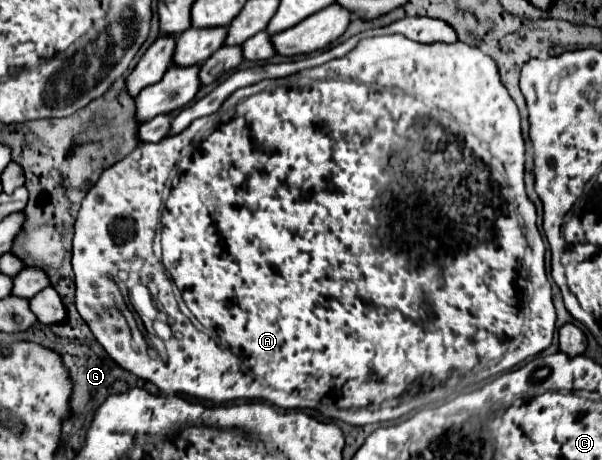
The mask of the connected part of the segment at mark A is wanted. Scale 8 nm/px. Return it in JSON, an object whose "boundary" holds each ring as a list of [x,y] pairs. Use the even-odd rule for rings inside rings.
{"boundary":[[[386,35],[386,37],[372,37],[372,39],[362,39],[362,41],[360,41],[360,43],[358,43],[358,47],[356,47],[356,49],[352,49],[352,51],[350,51],[350,53],[348,53],[348,55],[344,55],[344,57],[340,57],[340,59],[334,59],[334,61],[328,61],[328,63],[326,63],[326,65],[320,65],[320,67],[314,67],[314,69],[306,69],[306,71],[300,71],[300,73],[298,73],[298,75],[292,75],[292,77],[286,77],[286,79],[266,79],[266,81],[260,81],[260,83],[256,83],[256,85],[250,85],[250,87],[242,87],[242,89],[238,89],[238,91],[234,91],[234,93],[232,93],[232,95],[230,95],[230,97],[228,97],[228,99],[226,99],[226,101],[224,101],[224,103],[222,103],[222,107],[220,107],[220,109],[218,109],[218,111],[216,111],[216,113],[212,113],[212,115],[208,115],[208,117],[200,117],[200,119],[196,119],[196,121],[194,121],[194,123],[192,123],[192,125],[190,125],[190,127],[188,127],[188,129],[184,129],[184,131],[182,131],[182,133],[180,133],[180,135],[176,135],[176,137],[166,137],[166,139],[162,139],[162,141],[158,141],[158,143],[140,143],[140,145],[138,145],[138,149],[134,149],[134,151],[132,151],[132,153],[130,153],[130,155],[126,155],[126,159],[122,159],[122,161],[118,161],[118,163],[116,163],[116,165],[112,165],[112,167],[110,167],[110,169],[106,169],[106,171],[104,171],[104,173],[102,173],[102,177],[100,177],[100,179],[98,179],[98,181],[96,181],[96,185],[94,185],[94,187],[92,187],[92,189],[90,189],[90,191],[88,191],[88,195],[86,195],[86,197],[84,197],[84,201],[82,201],[82,207],[80,207],[80,211],[78,211],[78,227],[76,227],[76,235],[74,235],[74,249],[72,249],[72,267],[74,267],[74,275],[76,275],[76,309],[78,309],[78,313],[80,313],[80,317],[82,317],[82,319],[84,319],[84,321],[86,321],[86,325],[88,325],[88,327],[90,327],[90,331],[92,331],[92,333],[94,333],[94,337],[96,337],[96,339],[98,339],[98,343],[100,343],[100,345],[102,345],[102,347],[104,347],[104,349],[106,349],[106,353],[108,353],[108,355],[110,355],[110,359],[114,359],[114,361],[116,361],[116,363],[118,363],[118,365],[120,365],[120,367],[124,367],[124,369],[128,369],[128,371],[132,371],[132,373],[134,373],[134,375],[138,375],[138,377],[142,377],[142,379],[146,379],[146,381],[150,381],[150,383],[154,383],[154,385],[156,385],[156,387],[158,387],[158,389],[160,389],[160,391],[162,391],[162,393],[184,393],[184,395],[190,395],[190,397],[196,397],[196,399],[210,399],[210,401],[214,401],[214,403],[228,403],[228,401],[234,401],[234,399],[262,399],[262,401],[270,401],[270,403],[274,403],[274,405],[278,405],[278,407],[284,407],[284,409],[306,409],[306,407],[308,407],[308,409],[318,409],[318,411],[320,411],[320,413],[324,413],[324,415],[326,415],[326,417],[330,417],[330,419],[340,419],[340,421],[344,421],[344,423],[350,423],[350,425],[368,425],[368,423],[380,423],[380,421],[394,421],[394,419],[398,419],[398,417],[402,417],[402,415],[404,415],[404,413],[408,413],[408,411],[410,411],[410,409],[400,409],[400,407],[402,407],[402,403],[400,403],[400,405],[398,405],[398,407],[392,407],[392,409],[368,409],[368,407],[378,407],[378,405],[380,405],[380,403],[384,403],[384,401],[404,401],[404,403],[406,403],[406,401],[410,401],[410,397],[416,397],[416,395],[422,395],[422,393],[426,393],[426,389],[432,389],[432,385],[438,385],[438,383],[446,383],[446,381],[448,381],[448,379],[452,379],[452,377],[464,377],[464,375],[474,375],[474,373],[476,373],[476,375],[478,375],[478,373],[480,373],[480,371],[482,371],[482,379],[484,379],[484,377],[490,377],[490,375],[500,375],[500,373],[504,373],[504,371],[510,371],[510,369],[512,369],[512,367],[514,367],[514,365],[518,365],[518,363],[522,363],[522,361],[524,361],[524,359],[528,359],[528,357],[534,357],[534,355],[538,355],[538,353],[540,353],[540,351],[544,351],[544,349],[546,349],[546,347],[548,347],[548,345],[550,345],[550,343],[552,343],[552,333],[554,333],[554,321],[556,321],[556,311],[554,311],[554,305],[552,305],[552,293],[550,293],[550,280],[549,280],[549,278],[548,278],[548,276],[547,276],[547,272],[546,272],[546,269],[544,269],[544,253],[546,253],[546,247],[544,247],[544,241],[542,241],[542,235],[540,235],[540,231],[538,231],[538,227],[536,227],[536,207],[534,207],[534,203],[532,203],[532,201],[530,201],[530,199],[528,199],[528,195],[526,195],[526,191],[524,191],[524,141],[522,141],[522,133],[520,133],[520,113],[518,113],[518,107],[516,107],[516,103],[514,103],[514,101],[512,101],[512,97],[510,97],[510,95],[508,95],[508,91],[506,91],[506,89],[504,89],[504,85],[502,85],[502,81],[500,81],[500,75],[498,75],[498,67],[496,67],[496,63],[494,63],[494,61],[492,61],[492,59],[490,59],[490,57],[488,57],[488,55],[484,55],[484,53],[482,53],[482,51],[480,51],[480,49],[478,49],[478,47],[470,47],[470,45],[466,45],[466,43],[460,43],[460,41],[456,41],[456,43],[452,43],[452,45],[444,45],[444,43],[434,43],[434,45],[420,45],[420,43],[416,43],[416,41],[410,41],[410,39],[406,39],[406,37],[404,37],[404,35]],[[420,99],[426,99],[426,101],[430,101],[430,103],[434,103],[434,105],[436,105],[436,107],[438,107],[438,109],[442,109],[442,111],[446,111],[446,113],[450,113],[450,115],[452,115],[452,117],[454,117],[454,119],[456,119],[456,121],[458,121],[458,123],[461,123],[461,128],[460,128],[460,129],[461,129],[461,130],[463,130],[463,131],[460,131],[460,132],[458,132],[458,133],[460,133],[460,134],[461,134],[461,135],[456,135],[456,133],[452,133],[452,131],[444,131],[444,127],[440,127],[440,125],[442,125],[442,123],[432,123],[432,117],[430,117],[430,115],[426,115],[426,105],[424,105],[424,103],[422,103],[422,101],[420,101]],[[478,154],[490,154],[490,155],[491,155],[491,159],[490,159],[490,156],[489,156],[489,158],[485,158],[485,161],[487,161],[487,162],[488,162],[488,163],[484,163],[484,161],[482,161],[482,159],[480,159],[480,157],[478,157],[478,156],[479,156],[479,155],[478,155]],[[132,259],[142,259],[142,261],[144,261],[144,265],[146,265],[146,266],[151,266],[151,269],[155,269],[155,270],[156,270],[156,271],[155,271],[155,273],[153,273],[153,275],[152,275],[152,276],[151,276],[151,279],[152,279],[152,281],[153,281],[153,282],[154,282],[154,283],[155,283],[155,284],[157,284],[157,286],[158,286],[158,287],[160,287],[160,293],[158,293],[158,295],[156,295],[156,303],[158,303],[158,309],[160,309],[160,311],[162,311],[162,313],[164,313],[164,317],[166,317],[166,321],[168,321],[168,323],[170,323],[170,327],[172,327],[172,333],[174,333],[174,337],[170,337],[170,341],[166,341],[166,345],[164,345],[164,349],[166,349],[166,355],[160,355],[160,353],[158,353],[158,351],[156,351],[156,347],[152,347],[152,345],[150,345],[150,343],[148,343],[148,341],[144,341],[144,337],[140,337],[140,335],[134,335],[134,333],[136,333],[136,329],[134,329],[134,327],[132,327],[132,325],[128,325],[128,321],[126,321],[126,317],[124,317],[124,315],[122,315],[122,309],[126,309],[126,303],[124,303],[124,299],[122,299],[122,293],[120,293],[120,289],[118,289],[118,285],[116,285],[116,283],[114,283],[114,279],[112,279],[112,275],[116,275],[116,273],[118,273],[118,271],[120,271],[120,269],[124,269],[124,267],[126,267],[126,265],[128,265],[128,263],[132,263]]]}

